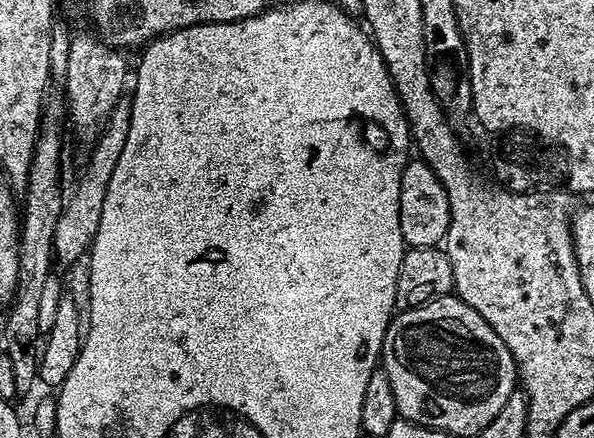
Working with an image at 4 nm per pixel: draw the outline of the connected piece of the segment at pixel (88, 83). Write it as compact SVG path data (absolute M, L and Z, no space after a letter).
M78 32L73 36L68 58L68 71L64 77L66 86L66 109L69 122L72 121L77 137L87 145L95 144L109 112L125 94L126 77L130 75L123 55L117 48L111 48L95 34Z

